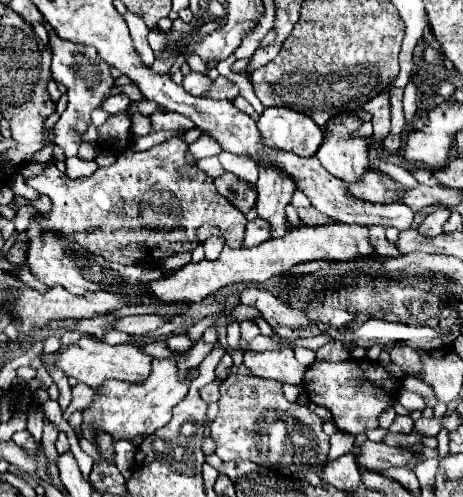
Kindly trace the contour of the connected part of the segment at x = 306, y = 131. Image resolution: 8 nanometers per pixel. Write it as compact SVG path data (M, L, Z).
M288 107L264 109L258 129L268 147L292 151L302 157L312 157L324 139L322 129L308 115Z

